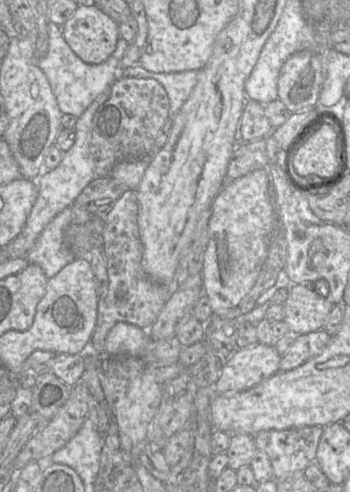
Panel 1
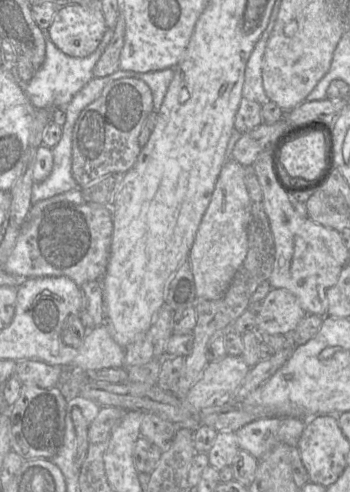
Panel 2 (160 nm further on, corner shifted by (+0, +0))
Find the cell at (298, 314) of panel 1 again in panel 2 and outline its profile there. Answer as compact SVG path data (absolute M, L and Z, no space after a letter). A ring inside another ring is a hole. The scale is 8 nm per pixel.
M272 288L262 300L261 309L256 314L256 331L259 335L289 335L305 315L291 292Z

